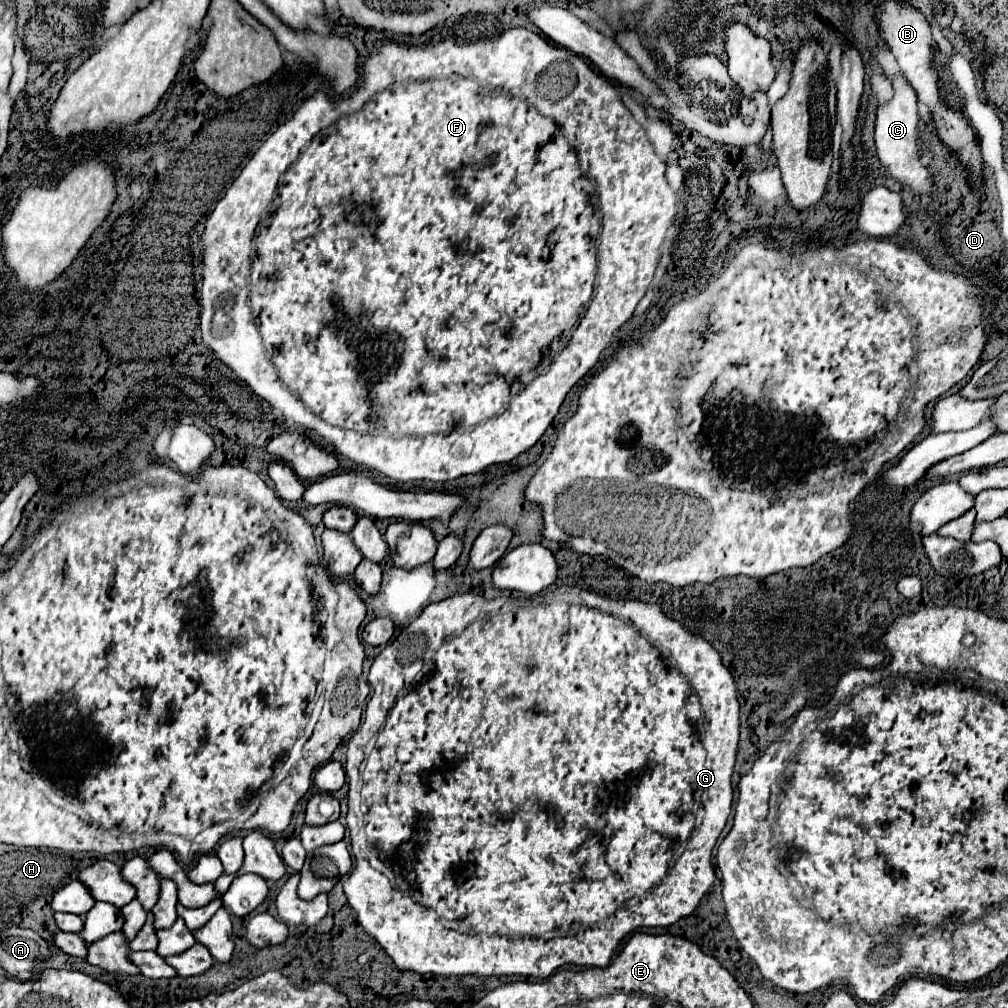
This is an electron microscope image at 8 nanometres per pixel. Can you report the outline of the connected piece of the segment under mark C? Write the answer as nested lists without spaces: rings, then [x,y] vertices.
[[[898,71],[890,77],[894,97],[876,107],[876,149],[878,149],[878,159],[886,163],[890,173],[904,185],[912,187],[918,195],[930,195],[932,193],[932,183],[930,183],[930,173],[928,169],[920,163],[918,157],[918,109],[916,109],[916,93],[914,89],[906,83],[904,75]]]

